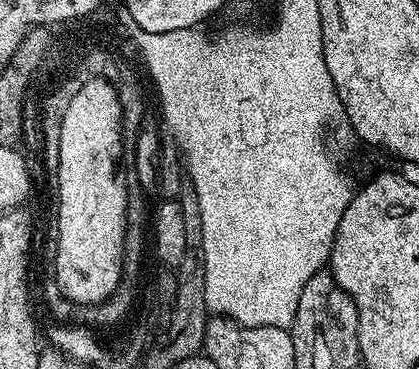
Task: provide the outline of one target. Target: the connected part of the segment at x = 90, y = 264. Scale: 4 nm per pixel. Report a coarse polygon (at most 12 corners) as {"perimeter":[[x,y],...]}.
{"perimeter":[[86,81],[63,111],[54,272],[76,303],[120,283],[121,103]]}

